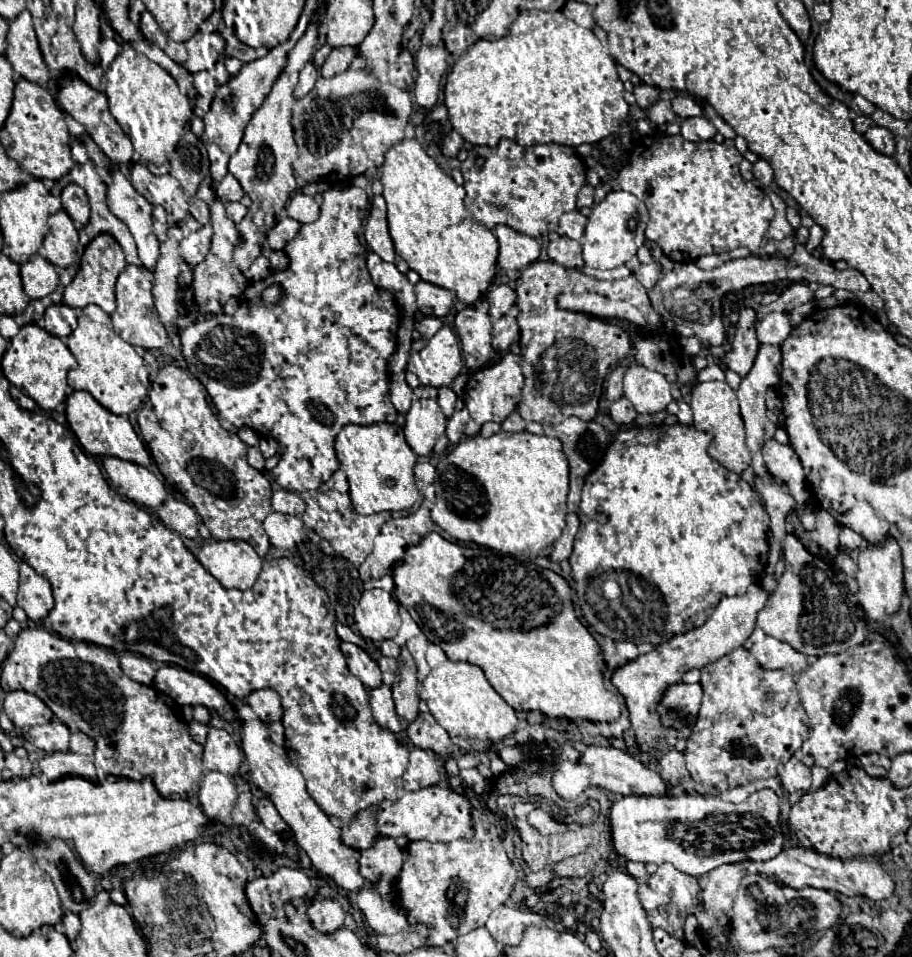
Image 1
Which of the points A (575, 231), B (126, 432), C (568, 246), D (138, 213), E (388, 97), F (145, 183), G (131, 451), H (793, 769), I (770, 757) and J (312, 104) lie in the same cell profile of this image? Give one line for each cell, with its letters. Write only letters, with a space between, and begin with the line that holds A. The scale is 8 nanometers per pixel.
A
B G
C
D
E J
F
H
I

